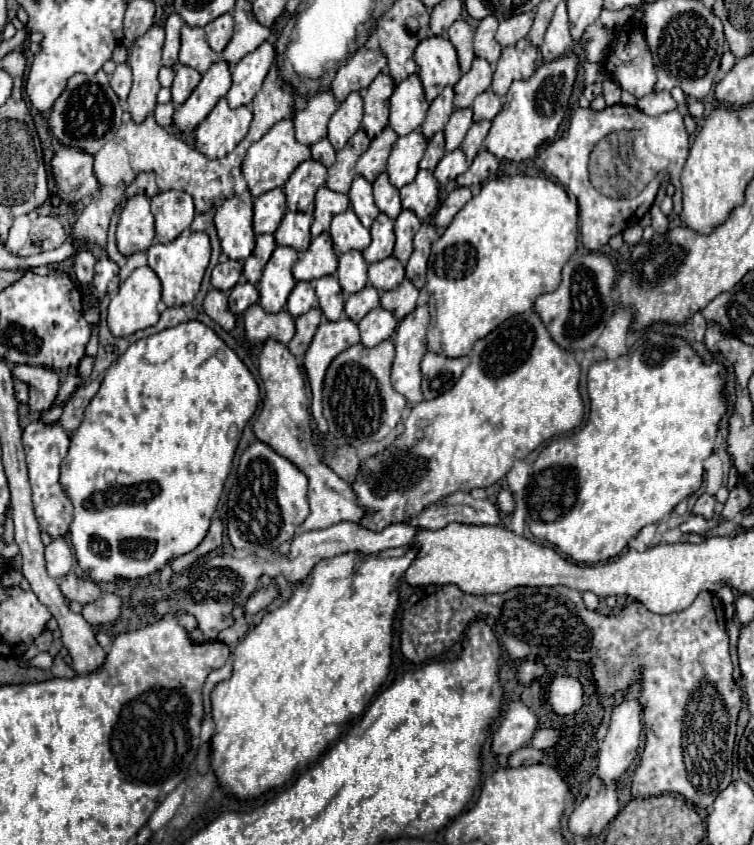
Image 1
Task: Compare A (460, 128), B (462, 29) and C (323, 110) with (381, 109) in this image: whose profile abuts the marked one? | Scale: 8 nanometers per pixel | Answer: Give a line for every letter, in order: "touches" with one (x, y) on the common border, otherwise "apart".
A: apart
B: apart
C: apart

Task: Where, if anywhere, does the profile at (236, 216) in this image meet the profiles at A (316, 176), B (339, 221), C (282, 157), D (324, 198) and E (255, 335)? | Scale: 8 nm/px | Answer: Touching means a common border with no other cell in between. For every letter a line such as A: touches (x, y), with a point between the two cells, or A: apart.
A: apart
B: apart
C: touches (251, 193)
D: apart
E: apart

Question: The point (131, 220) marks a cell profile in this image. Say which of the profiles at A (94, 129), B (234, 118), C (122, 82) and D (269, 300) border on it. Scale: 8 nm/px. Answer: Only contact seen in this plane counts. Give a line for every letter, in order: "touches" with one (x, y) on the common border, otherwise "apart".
A: apart
B: apart
C: apart
D: apart

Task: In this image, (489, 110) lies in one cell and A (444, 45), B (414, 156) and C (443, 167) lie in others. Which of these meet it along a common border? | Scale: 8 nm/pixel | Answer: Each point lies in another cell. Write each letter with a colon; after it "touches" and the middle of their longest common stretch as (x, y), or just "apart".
A: apart
B: apart
C: apart

